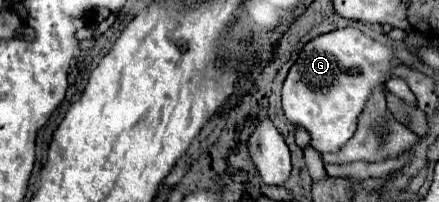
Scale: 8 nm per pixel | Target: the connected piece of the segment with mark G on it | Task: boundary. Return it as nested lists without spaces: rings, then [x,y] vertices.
[[[340,28],[328,34],[322,34],[314,40],[310,40],[298,60],[294,62],[294,66],[290,68],[284,86],[282,86],[282,108],[286,118],[292,124],[298,124],[302,128],[306,128],[312,136],[312,146],[318,152],[336,152],[344,142],[348,142],[354,132],[356,132],[356,122],[360,112],[364,110],[364,104],[372,92],[374,86],[378,86],[380,82],[386,82],[386,72],[392,68],[392,60],[394,60],[394,52],[392,46],[384,46],[372,38],[368,38],[366,34],[362,34],[356,28]]]

